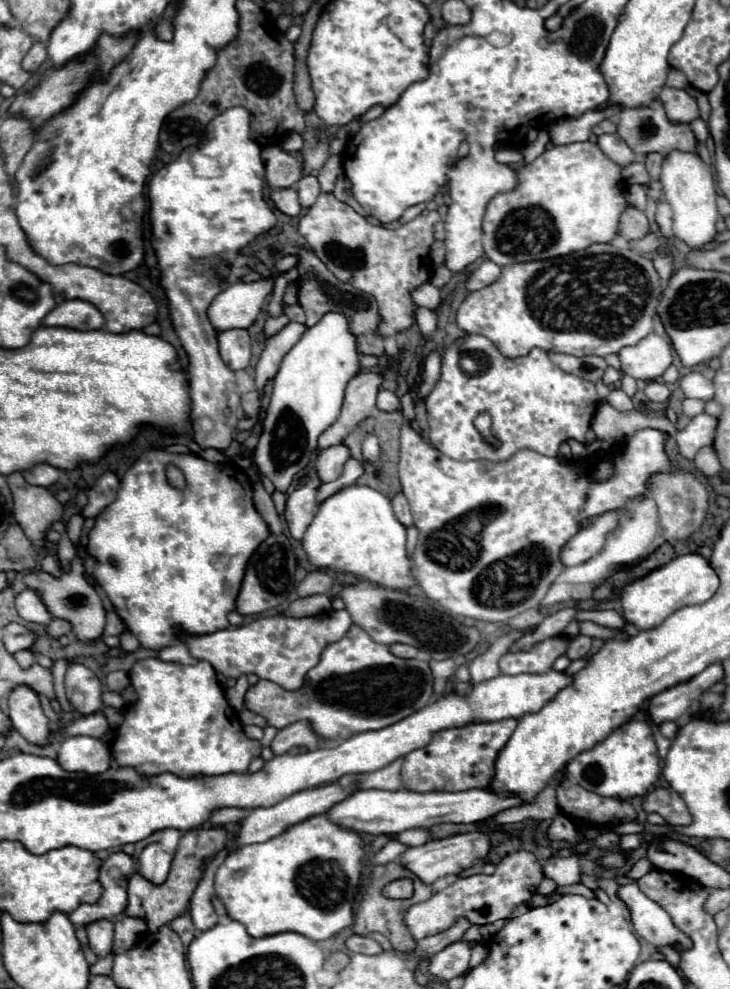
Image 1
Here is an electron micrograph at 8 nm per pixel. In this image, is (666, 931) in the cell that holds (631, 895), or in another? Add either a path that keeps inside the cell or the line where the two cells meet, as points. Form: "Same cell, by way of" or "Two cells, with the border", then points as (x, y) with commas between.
Same cell, by way of (652, 910)

